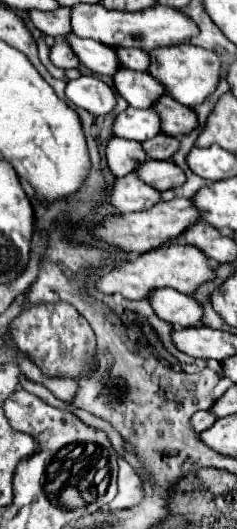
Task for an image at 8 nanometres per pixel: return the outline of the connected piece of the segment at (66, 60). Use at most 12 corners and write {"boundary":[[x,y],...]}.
{"boundary":[[56,40],[50,50],[54,66],[78,68],[78,58],[66,42]]}

